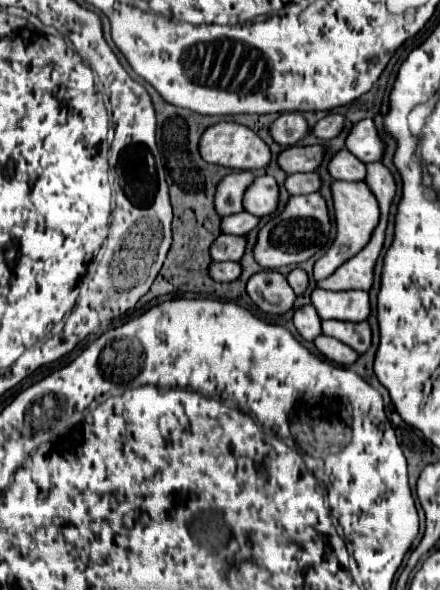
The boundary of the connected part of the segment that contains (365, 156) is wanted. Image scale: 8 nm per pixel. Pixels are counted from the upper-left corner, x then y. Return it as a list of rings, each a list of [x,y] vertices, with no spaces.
[[[360,120],[352,126],[346,138],[346,148],[362,162],[378,162],[384,152],[384,144],[372,120]]]

